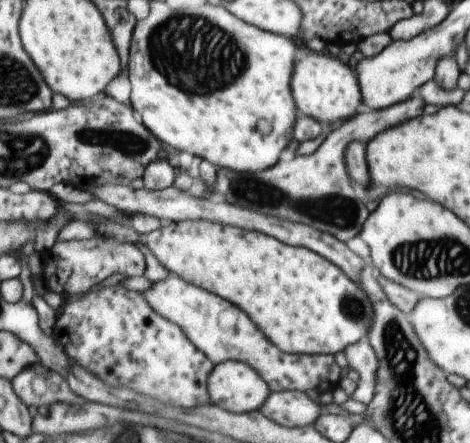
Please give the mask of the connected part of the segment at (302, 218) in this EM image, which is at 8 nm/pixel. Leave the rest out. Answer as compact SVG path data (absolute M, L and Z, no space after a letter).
M411 96L402 104L390 108L356 113L345 123L331 130L323 141L309 155L294 157L289 161L279 160L277 164L261 172L243 172L219 168L215 181L208 185L213 193L221 193L225 202L250 209L263 215L305 224L321 232L328 233L340 242L358 235L369 211L364 208L364 201L357 187L346 173L345 153L351 141L367 145L383 129L420 116L423 99Z

